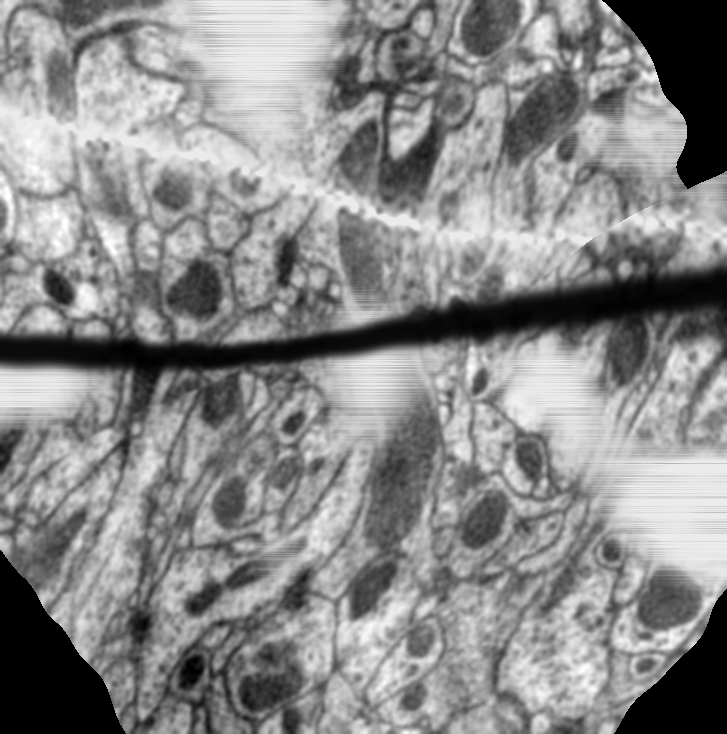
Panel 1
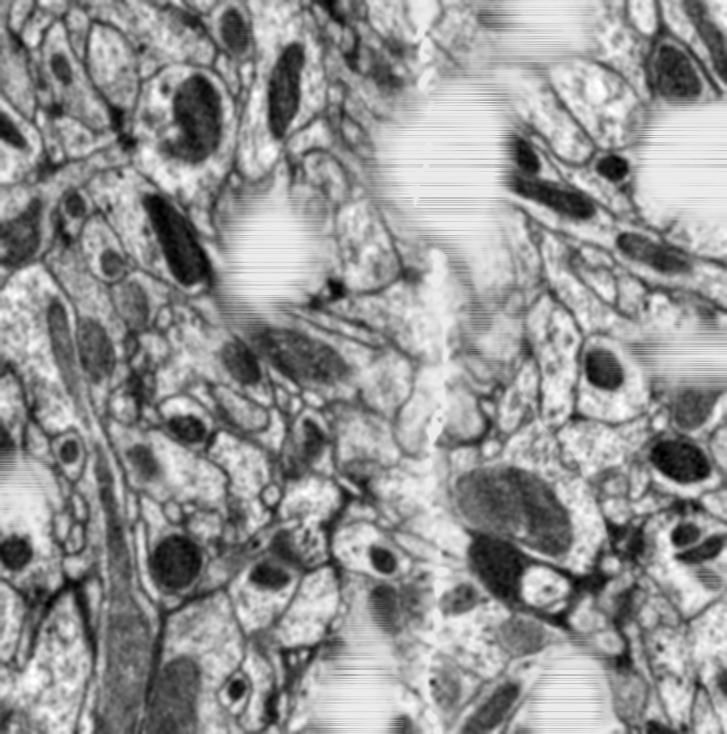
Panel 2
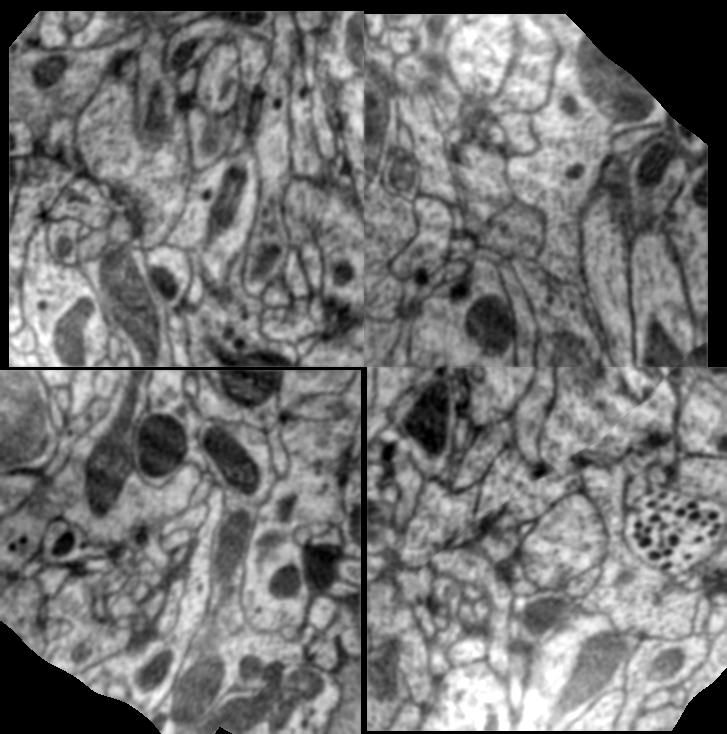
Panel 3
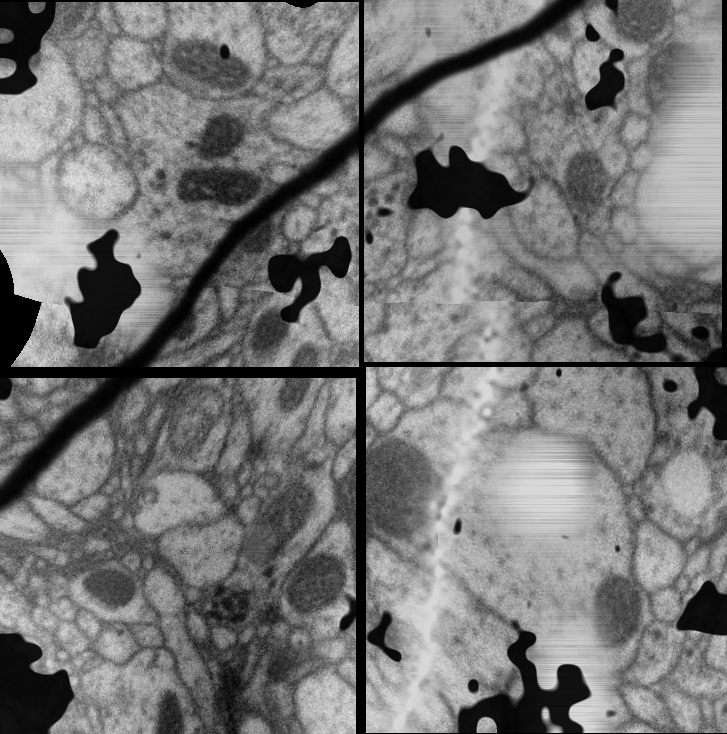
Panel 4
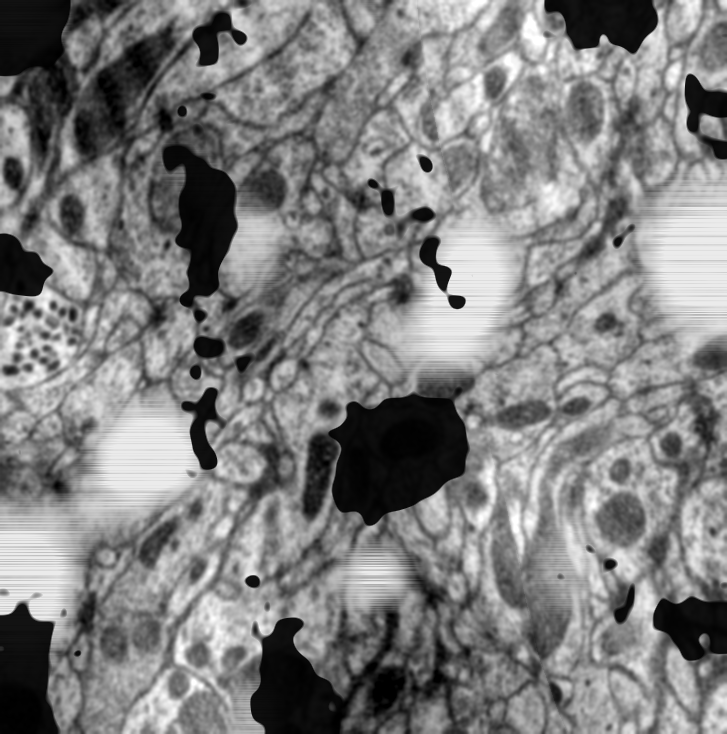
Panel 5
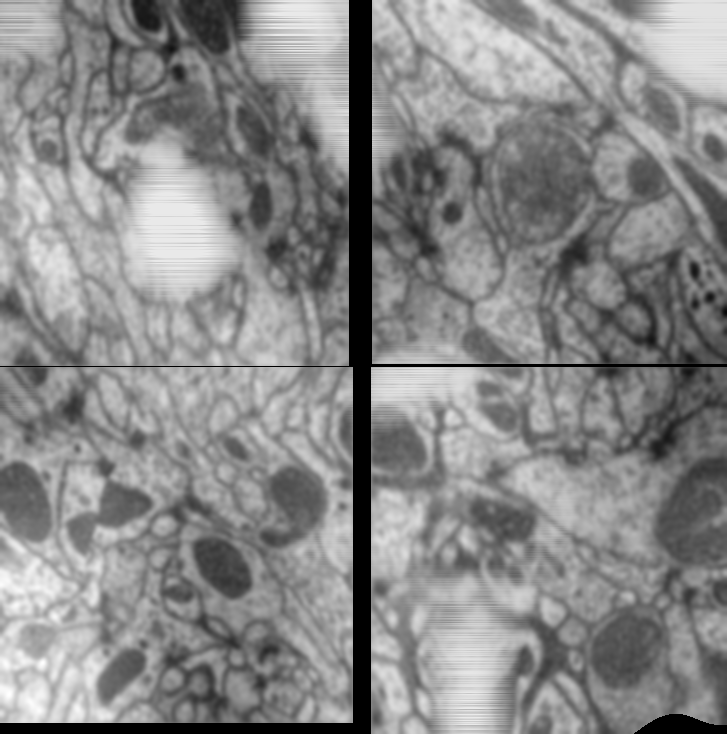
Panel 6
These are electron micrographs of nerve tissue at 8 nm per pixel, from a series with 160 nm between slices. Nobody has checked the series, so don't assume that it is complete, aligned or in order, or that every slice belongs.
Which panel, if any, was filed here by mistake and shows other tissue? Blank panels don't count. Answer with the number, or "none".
4

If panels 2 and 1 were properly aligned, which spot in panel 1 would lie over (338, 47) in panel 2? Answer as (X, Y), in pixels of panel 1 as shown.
(161, 524)

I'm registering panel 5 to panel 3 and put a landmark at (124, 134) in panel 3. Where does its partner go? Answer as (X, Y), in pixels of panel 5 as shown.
(715, 348)

